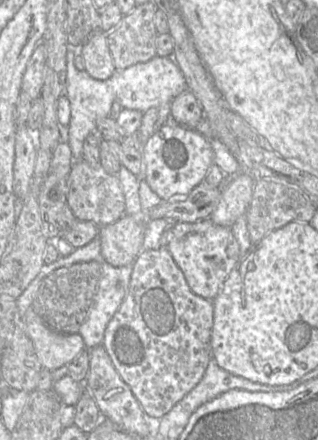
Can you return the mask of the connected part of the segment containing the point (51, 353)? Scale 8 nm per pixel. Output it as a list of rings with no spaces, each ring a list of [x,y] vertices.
[[[33,307],[26,310],[23,321],[43,368],[53,371],[68,365],[86,349],[79,333],[62,334],[51,330]]]

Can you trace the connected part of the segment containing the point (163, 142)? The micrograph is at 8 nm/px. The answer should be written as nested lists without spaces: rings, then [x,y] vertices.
[[[166,123],[143,144],[145,181],[163,201],[184,198],[200,183],[213,161],[210,141],[196,131]]]

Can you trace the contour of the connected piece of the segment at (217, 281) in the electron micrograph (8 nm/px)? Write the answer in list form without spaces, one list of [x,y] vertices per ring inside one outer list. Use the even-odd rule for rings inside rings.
[[[209,218],[194,223],[172,222],[171,230],[166,248],[183,272],[190,290],[212,301],[236,263],[241,259],[239,244],[232,230],[216,225]]]

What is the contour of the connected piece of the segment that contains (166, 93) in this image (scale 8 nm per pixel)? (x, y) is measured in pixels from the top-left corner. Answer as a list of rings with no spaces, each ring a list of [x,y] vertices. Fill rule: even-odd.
[[[68,44],[67,74],[64,94],[68,97],[71,109],[69,146],[73,159],[82,159],[83,145],[87,136],[97,130],[97,121],[110,118],[112,105],[118,102],[123,109],[145,113],[150,108],[171,103],[185,91],[187,83],[176,62],[171,57],[155,56],[147,62],[137,63],[125,69],[116,69],[107,80],[91,77],[86,70],[78,70],[74,63],[75,49]]]

